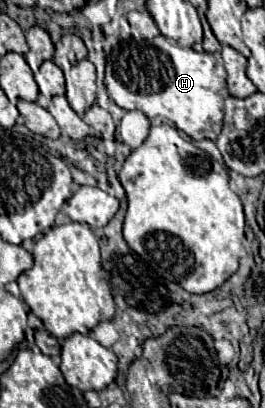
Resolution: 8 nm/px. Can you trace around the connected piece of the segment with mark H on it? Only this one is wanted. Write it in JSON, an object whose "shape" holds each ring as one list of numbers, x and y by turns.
{"shape":[[163,35,151,41,121,41,107,57,105,85,121,109,139,109,149,119,169,119,193,141,215,141,223,127,223,101,229,97,223,63,213,53,185,49]]}

